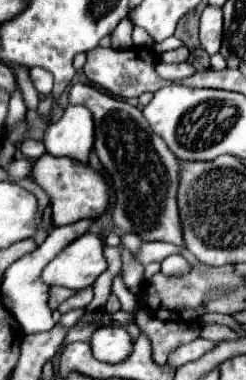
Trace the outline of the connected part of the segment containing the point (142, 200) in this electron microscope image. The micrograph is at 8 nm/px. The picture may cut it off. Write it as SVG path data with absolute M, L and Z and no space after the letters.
M72 84L68 98L70 104L86 106L92 112L94 148L112 180L116 194L112 216L120 232L138 234L146 242L160 240L182 246L182 228L176 204L178 158L168 150L166 142L150 130L138 108L124 100L116 100L90 84Z

